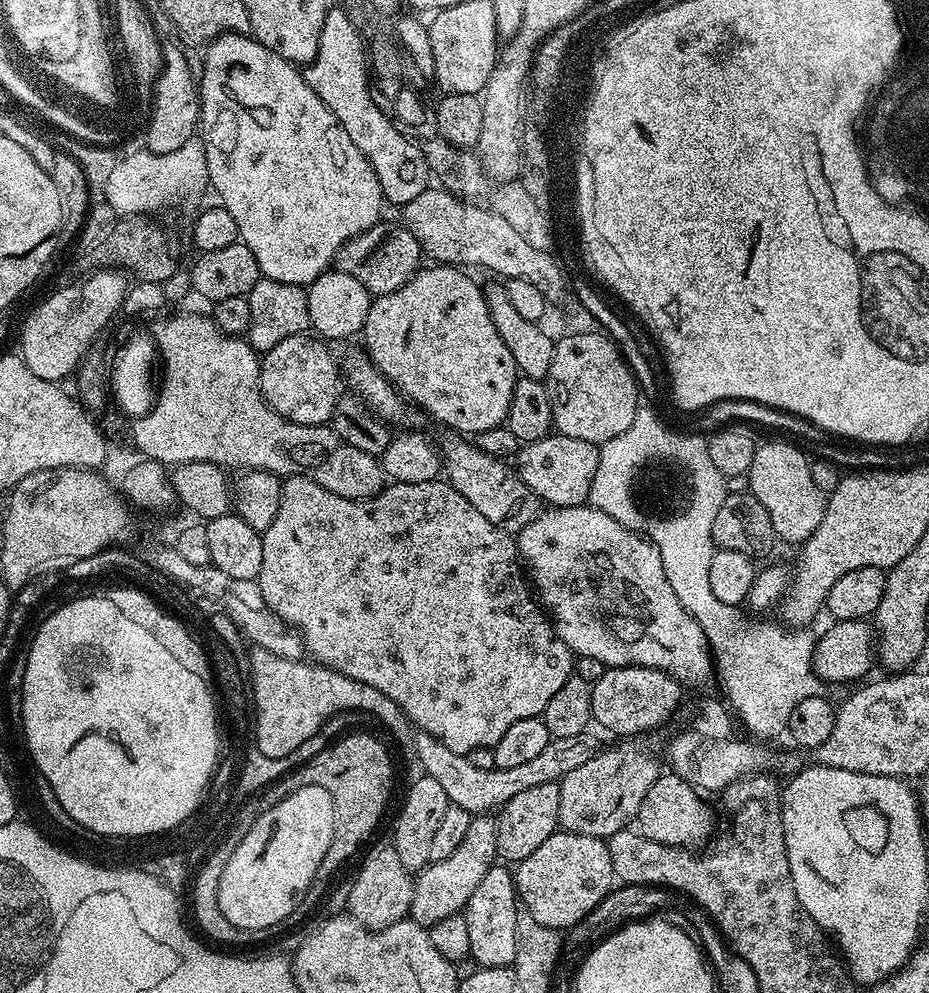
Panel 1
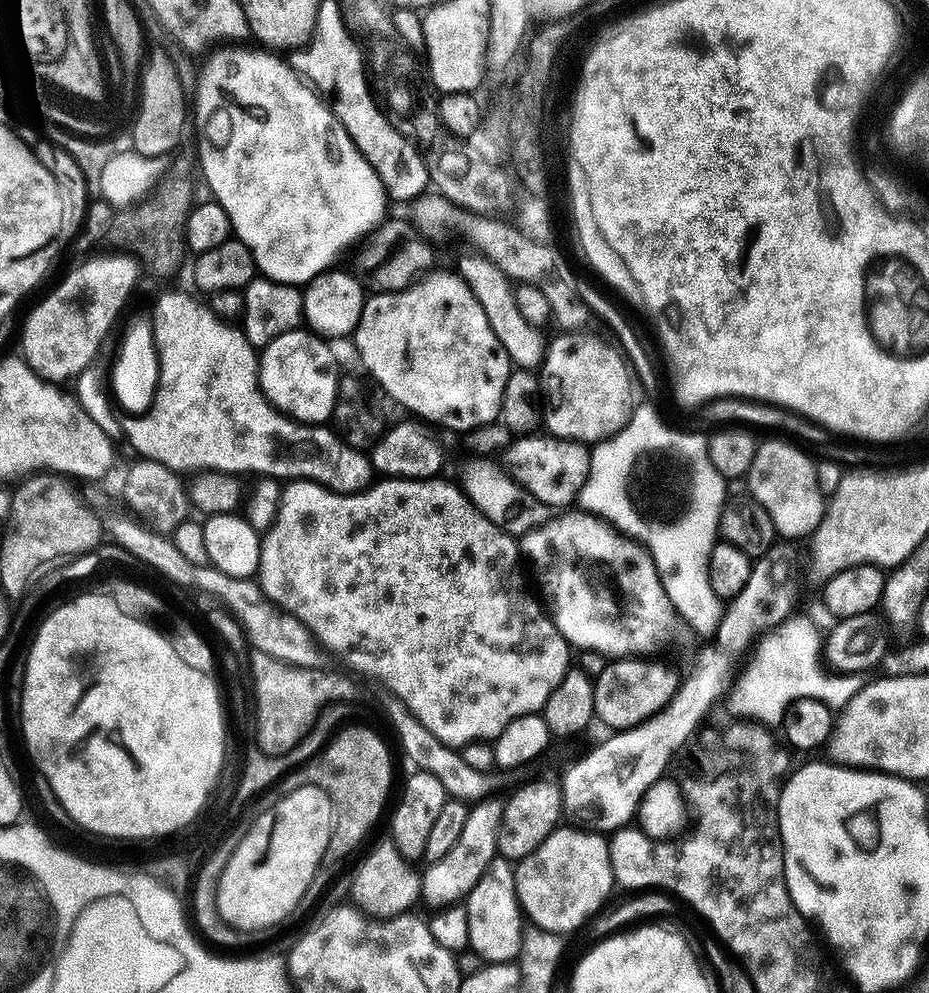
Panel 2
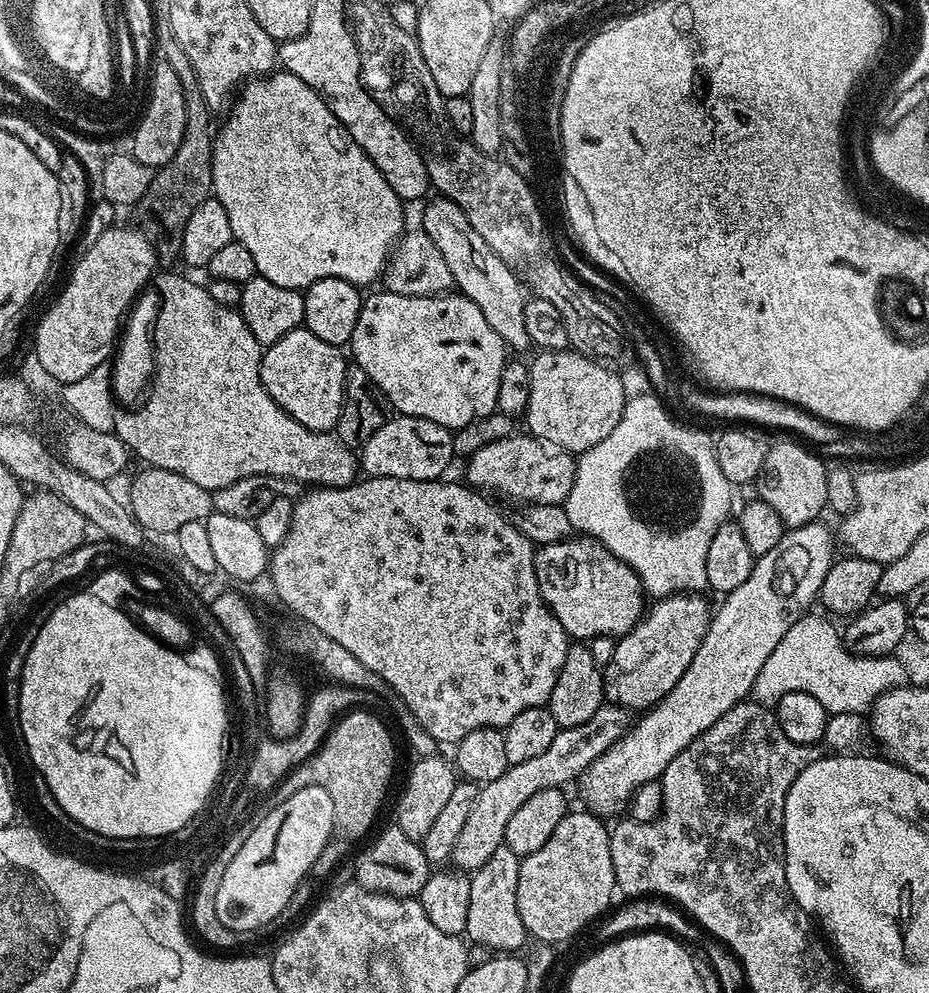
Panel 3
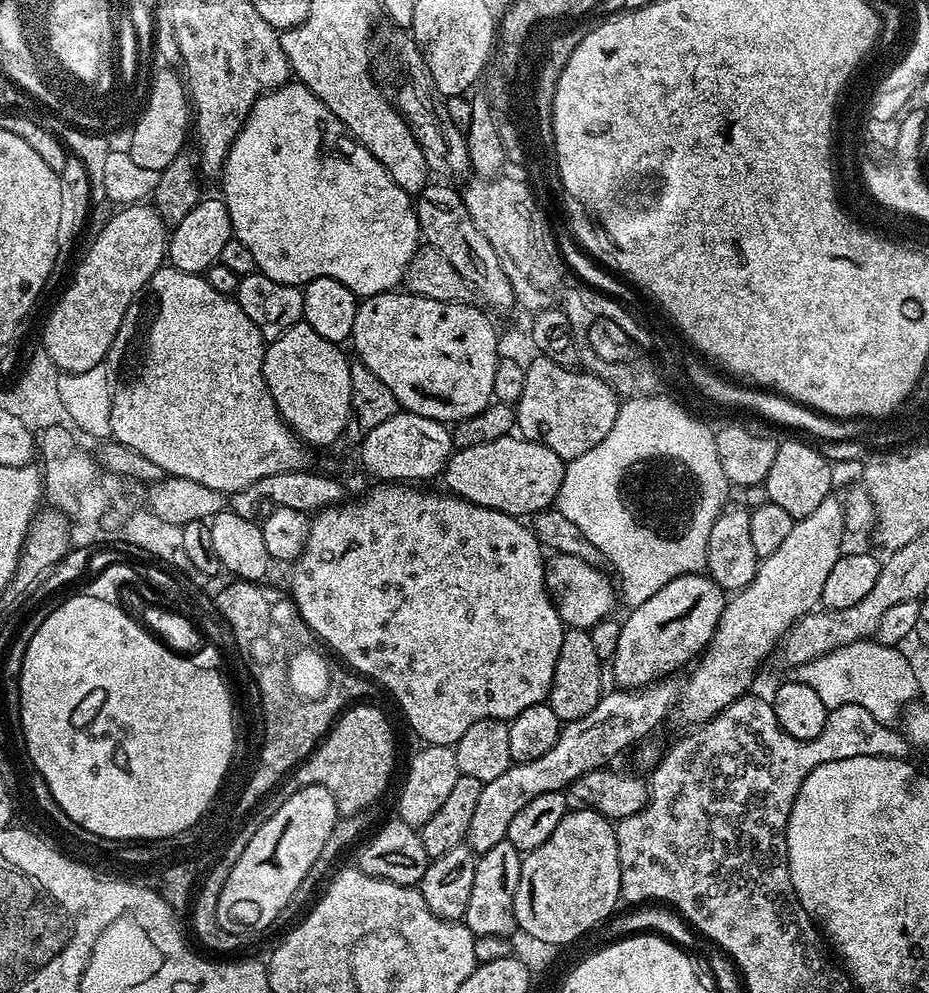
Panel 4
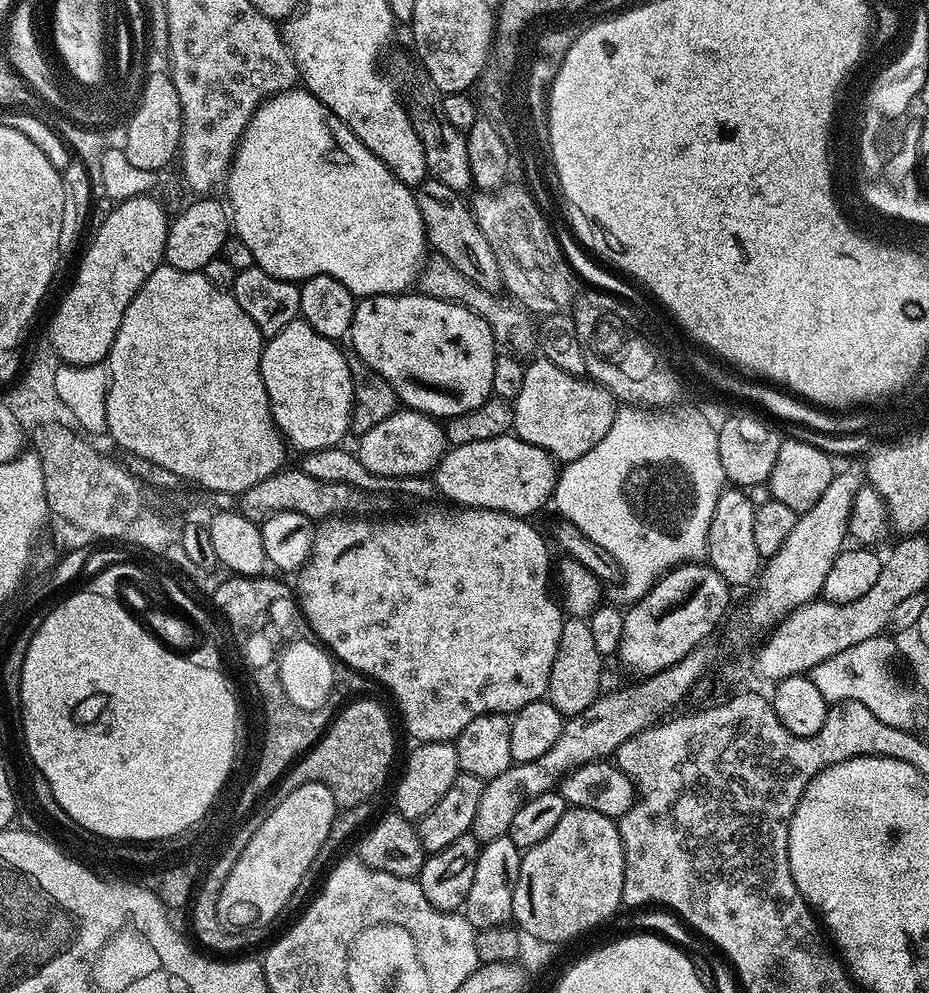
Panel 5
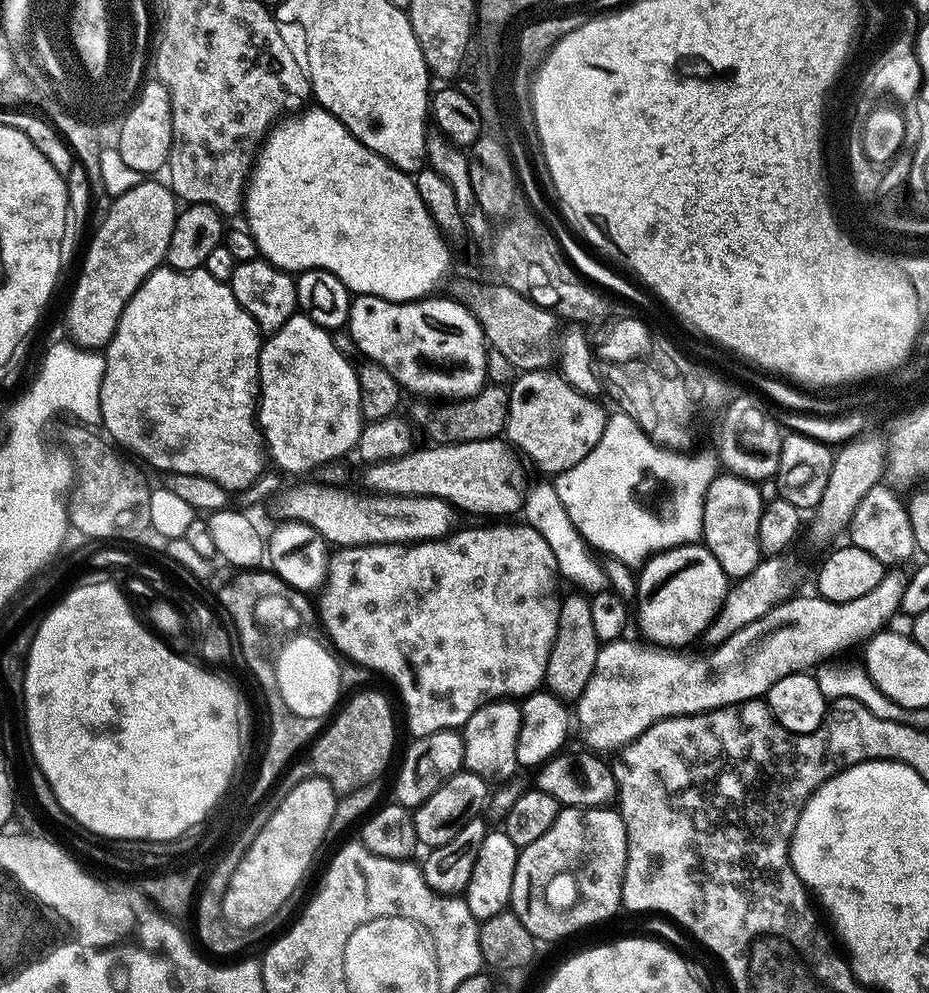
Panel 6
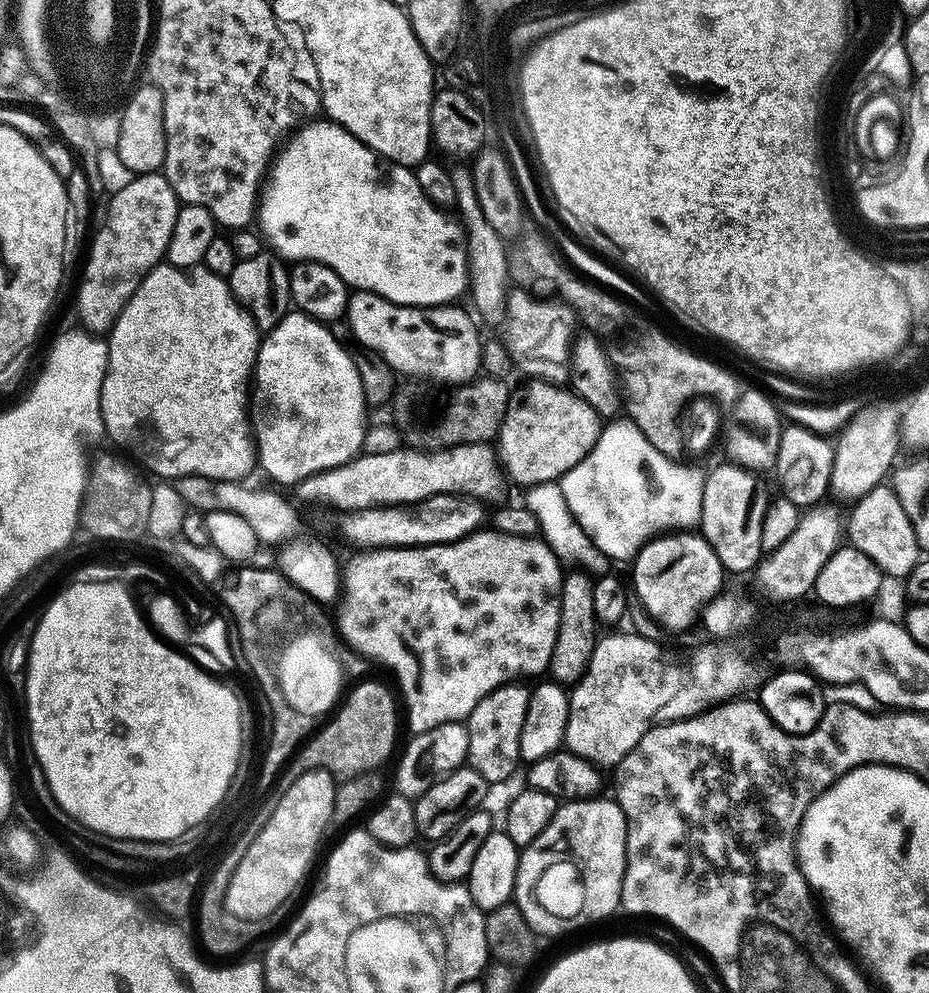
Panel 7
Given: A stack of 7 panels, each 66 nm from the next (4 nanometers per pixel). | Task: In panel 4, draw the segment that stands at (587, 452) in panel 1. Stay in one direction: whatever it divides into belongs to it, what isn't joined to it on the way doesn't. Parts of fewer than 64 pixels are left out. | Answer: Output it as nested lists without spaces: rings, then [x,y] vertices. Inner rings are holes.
[[[513,434],[494,438],[494,442],[482,442],[482,446],[470,446],[453,451],[442,473],[442,480],[448,483],[447,491],[453,496],[510,514],[517,518],[531,518],[544,509],[553,507],[556,495],[560,493],[566,462],[550,446],[526,440]]]

